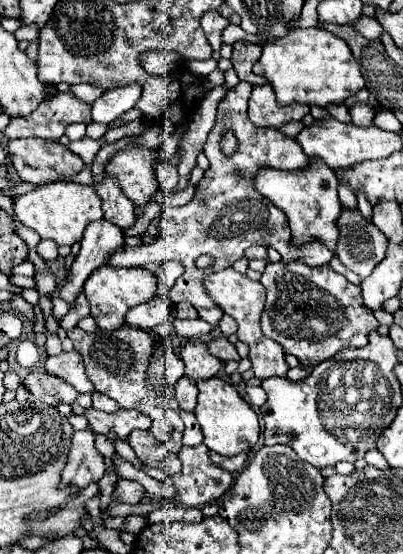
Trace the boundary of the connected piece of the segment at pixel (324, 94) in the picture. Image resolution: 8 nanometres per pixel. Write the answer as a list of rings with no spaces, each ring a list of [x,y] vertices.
[[[297,28],[281,40],[267,42],[253,72],[267,78],[277,102],[283,106],[299,102],[325,108],[329,104],[341,104],[345,98],[365,88],[361,66],[353,58],[347,42],[323,28]]]

